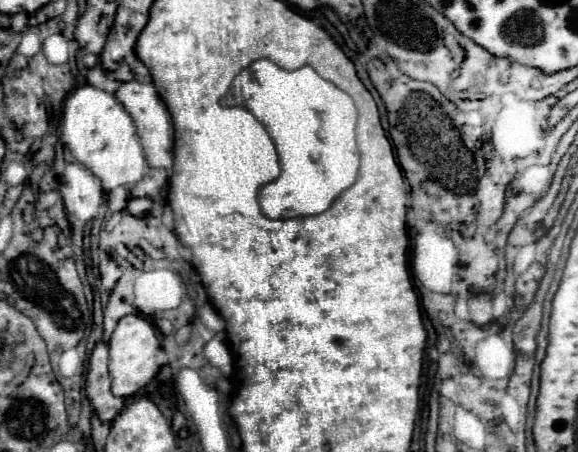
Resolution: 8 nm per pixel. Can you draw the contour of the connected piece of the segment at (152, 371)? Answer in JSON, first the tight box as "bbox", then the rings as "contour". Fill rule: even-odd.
{"bbox":[109,316,159,398],"contour":[[[125,316],[119,320],[115,332],[109,340],[109,376],[111,376],[111,392],[121,398],[129,398],[143,390],[159,370],[157,364],[159,340],[151,322],[143,316]]]}

